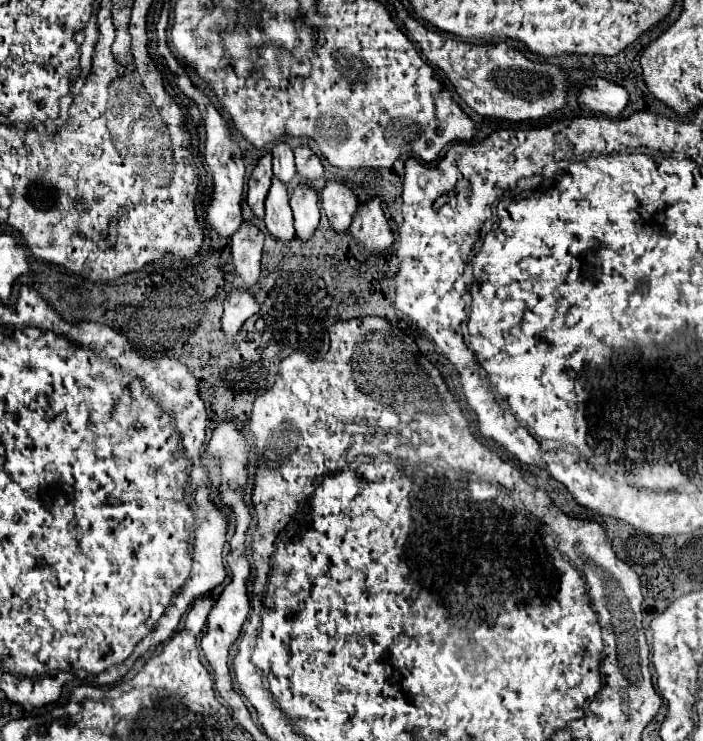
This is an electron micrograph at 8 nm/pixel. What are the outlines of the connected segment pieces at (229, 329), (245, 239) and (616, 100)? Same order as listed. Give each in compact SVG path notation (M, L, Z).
M236 289L228 295L228 299L224 301L224 315L222 315L222 331L226 335L236 335L244 321L248 317L252 317L254 313L258 313L258 303L254 301L254 297L246 291L246 289Z
M242 223L242 227L232 237L232 261L246 289L254 287L260 277L260 257L262 257L264 235L258 227Z
M598 79L598 83L586 81L586 87L582 87L578 101L592 111L604 113L608 117L618 117L628 105L628 91L604 79Z

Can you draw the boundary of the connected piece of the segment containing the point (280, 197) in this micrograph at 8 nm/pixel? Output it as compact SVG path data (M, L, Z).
M274 179L272 181L272 187L270 187L270 193L266 197L266 229L268 233L282 241L282 243L290 243L294 239L294 227L292 227L292 209L290 209L290 203L288 203L288 193L286 193L286 187Z

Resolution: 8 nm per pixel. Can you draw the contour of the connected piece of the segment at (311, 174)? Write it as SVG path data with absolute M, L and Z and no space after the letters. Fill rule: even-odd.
M298 147L298 149L294 149L294 155L296 155L296 171L302 179L316 181L316 179L324 177L324 167L312 149Z

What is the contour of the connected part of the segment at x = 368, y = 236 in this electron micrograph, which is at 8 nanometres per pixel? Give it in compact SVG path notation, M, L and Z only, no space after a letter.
M372 199L358 207L358 213L350 225L350 235L358 247L376 255L384 253L392 245L394 237L384 219L380 199Z

